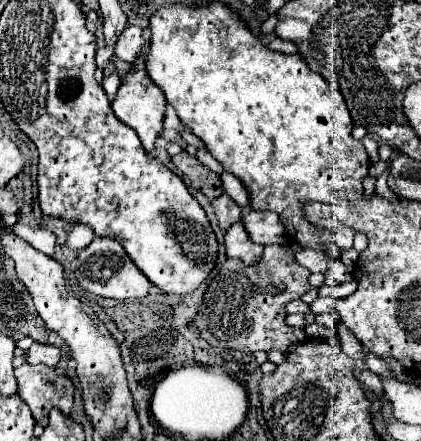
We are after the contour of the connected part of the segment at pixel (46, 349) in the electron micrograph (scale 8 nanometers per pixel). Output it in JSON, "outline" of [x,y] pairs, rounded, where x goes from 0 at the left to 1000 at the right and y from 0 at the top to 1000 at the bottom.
{"outline":[[[81,776],[67,798],[67,825],[109,825],[114,834],[133,834],[143,821],[143,794],[124,780]]]}

